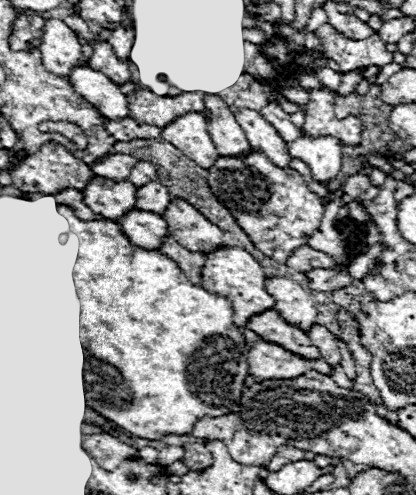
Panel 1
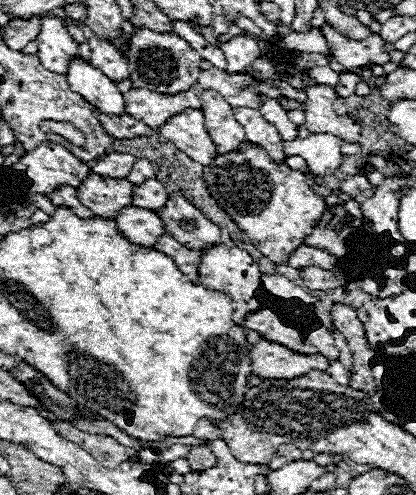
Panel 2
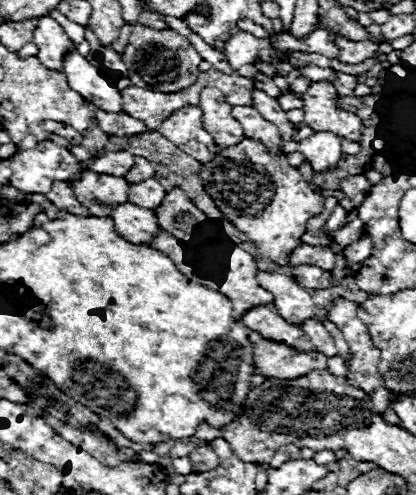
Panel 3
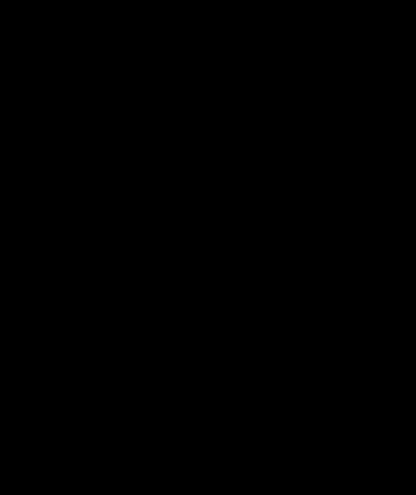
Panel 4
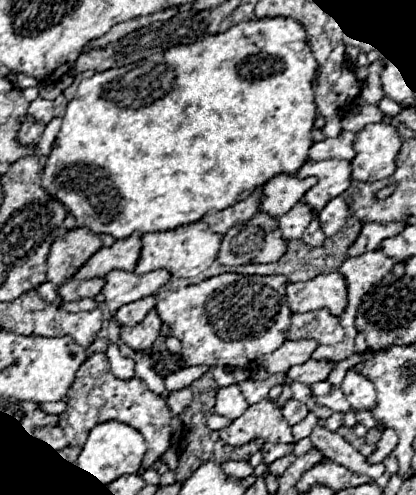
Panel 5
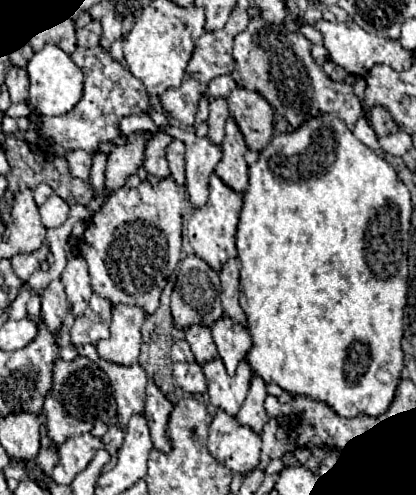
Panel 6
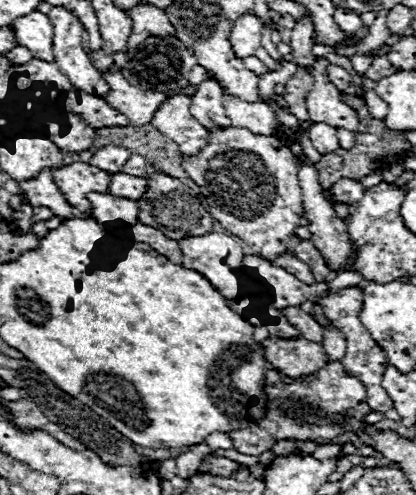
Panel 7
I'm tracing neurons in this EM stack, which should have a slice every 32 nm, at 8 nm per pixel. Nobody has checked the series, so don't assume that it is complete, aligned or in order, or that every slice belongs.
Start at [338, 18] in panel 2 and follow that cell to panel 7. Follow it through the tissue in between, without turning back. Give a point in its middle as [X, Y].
[323, 10]

